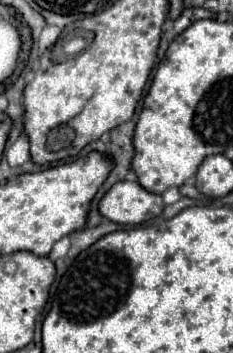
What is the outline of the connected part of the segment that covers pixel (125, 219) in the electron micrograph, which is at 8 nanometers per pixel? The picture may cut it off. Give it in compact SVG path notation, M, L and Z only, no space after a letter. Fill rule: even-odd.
M116 182L100 200L98 210L104 218L116 224L138 226L156 218L162 212L162 196L144 190L138 182Z

